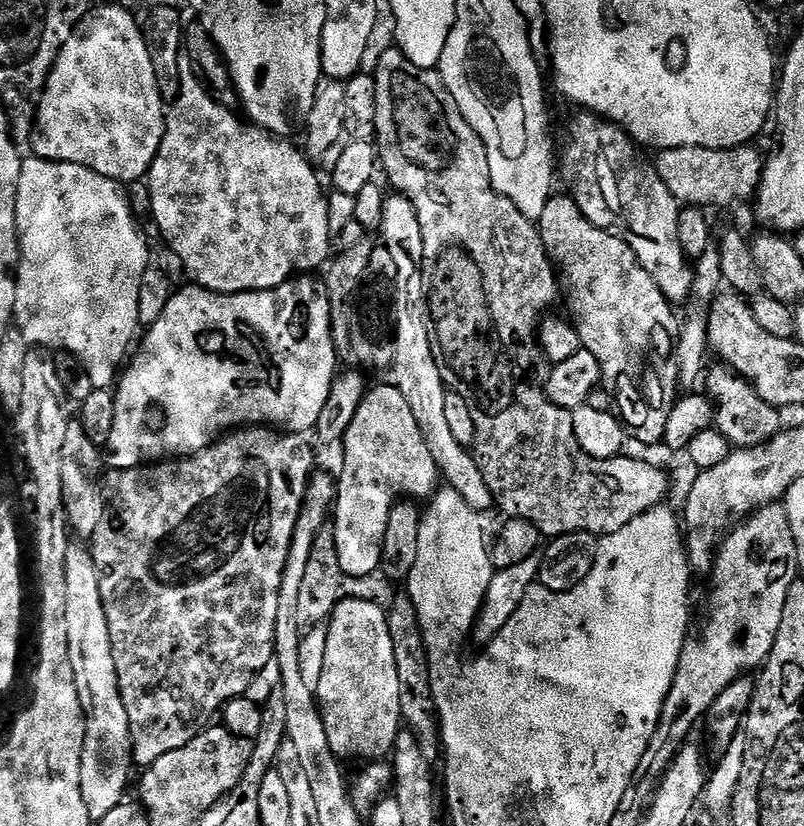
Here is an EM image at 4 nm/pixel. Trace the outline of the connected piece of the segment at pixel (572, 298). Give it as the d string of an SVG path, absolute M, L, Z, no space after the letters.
M571 195L549 196L538 227L548 257L552 259L553 265L558 266L558 284L563 295L564 292L568 295L568 308L572 311L571 319L580 335L583 351L592 352L594 358L598 358L603 379L612 380L616 387L616 404L620 407L618 415L621 421L640 435L642 443L659 445L666 434L672 406L678 399L676 388L681 387L680 365L676 358L674 339L678 316L676 320L672 313L673 305L662 294L658 282L654 282L654 278L646 274L628 243L607 228L594 226L594 222L584 217Z

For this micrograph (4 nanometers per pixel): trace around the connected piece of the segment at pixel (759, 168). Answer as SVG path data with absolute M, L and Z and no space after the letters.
M756 146L743 148L665 148L655 157L654 163L662 182L681 205L693 208L728 208L739 200L751 201L760 188L760 179L764 174L765 157L760 157Z

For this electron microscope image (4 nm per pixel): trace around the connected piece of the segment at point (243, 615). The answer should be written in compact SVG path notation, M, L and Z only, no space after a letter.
M244 426L231 434L225 435L216 441L211 448L202 450L197 456L187 458L172 458L167 462L153 462L139 468L118 468L109 471L103 477L102 487L104 490L104 513L102 522L98 522L96 532L92 535L90 547L94 566L98 570L98 586L102 590L102 602L106 610L106 626L110 626L110 646L114 650L114 666L118 670L118 690L122 694L122 706L126 706L126 718L130 722L130 734L132 735L132 758L137 765L147 766L158 762L162 754L170 754L170 750L178 750L190 742L217 719L218 713L224 705L229 704L237 696L245 695L252 679L266 666L266 662L275 657L274 650L274 626L278 623L278 594L282 590L282 574L286 570L286 558L290 558L290 542L294 538L294 526L298 526L298 514L302 510L302 502L306 494L308 479L312 476L314 465L312 465L312 448L307 444L305 437L300 434L285 434L280 430L273 430L268 426Z

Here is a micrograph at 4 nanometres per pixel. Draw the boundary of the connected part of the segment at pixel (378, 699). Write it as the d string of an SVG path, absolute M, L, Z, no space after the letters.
M343 597L326 626L328 632L324 668L315 694L330 748L341 760L360 756L365 760L385 759L395 747L397 734L402 730L398 670L394 663L394 647L387 618L387 611L368 598Z

